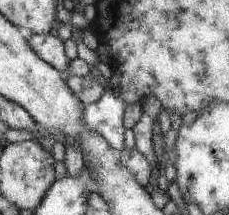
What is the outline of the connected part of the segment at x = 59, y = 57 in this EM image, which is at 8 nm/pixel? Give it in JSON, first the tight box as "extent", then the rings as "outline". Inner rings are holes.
{"extent":[27,32,70,78],"outline":[[[29,32],[27,39],[33,50],[50,63],[50,66],[56,67],[65,78],[69,76],[70,60],[64,52],[64,42],[56,34],[37,35]]]}

